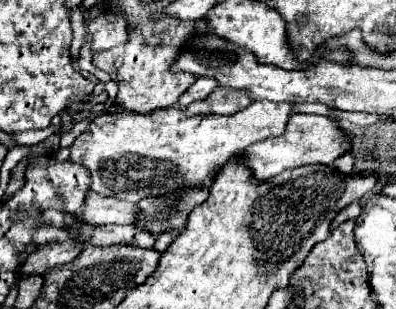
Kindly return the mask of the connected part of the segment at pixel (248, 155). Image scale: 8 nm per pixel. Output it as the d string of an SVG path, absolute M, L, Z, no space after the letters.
M292 114L286 132L278 138L266 138L258 144L252 144L250 148L244 148L242 152L234 154L244 160L246 166L254 172L256 180L270 180L278 174L282 174L288 168L298 168L304 164L334 164L336 158L340 158L344 152L348 152L352 146L348 138L340 132L340 128L326 116L318 114Z

